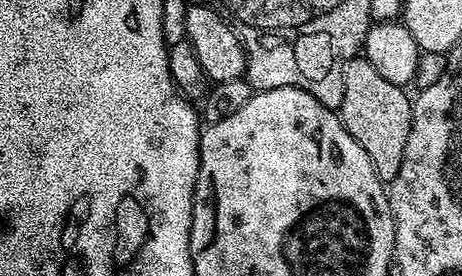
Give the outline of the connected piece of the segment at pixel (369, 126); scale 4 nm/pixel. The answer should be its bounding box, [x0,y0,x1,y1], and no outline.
[339,57,413,183]

